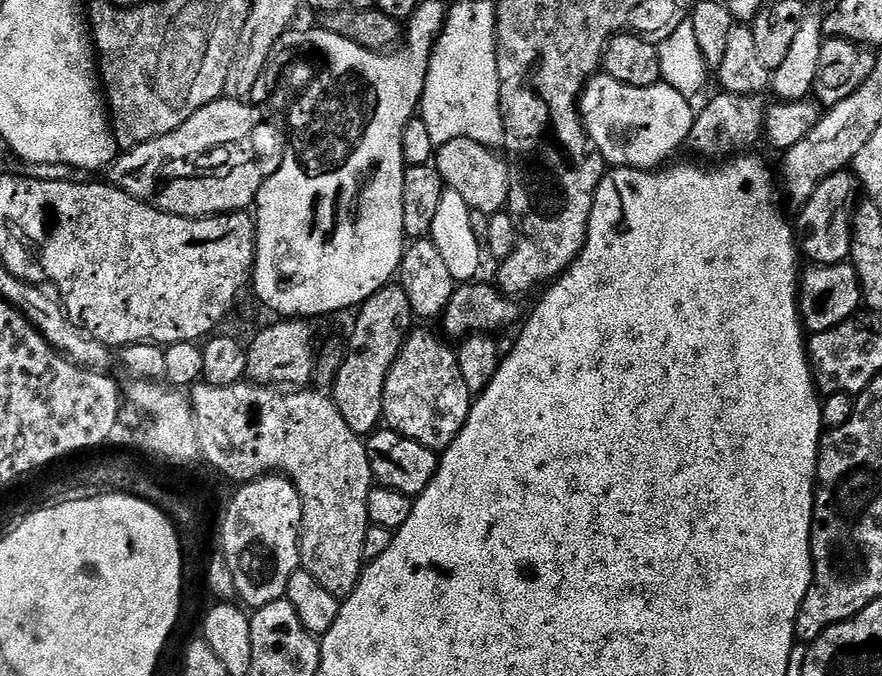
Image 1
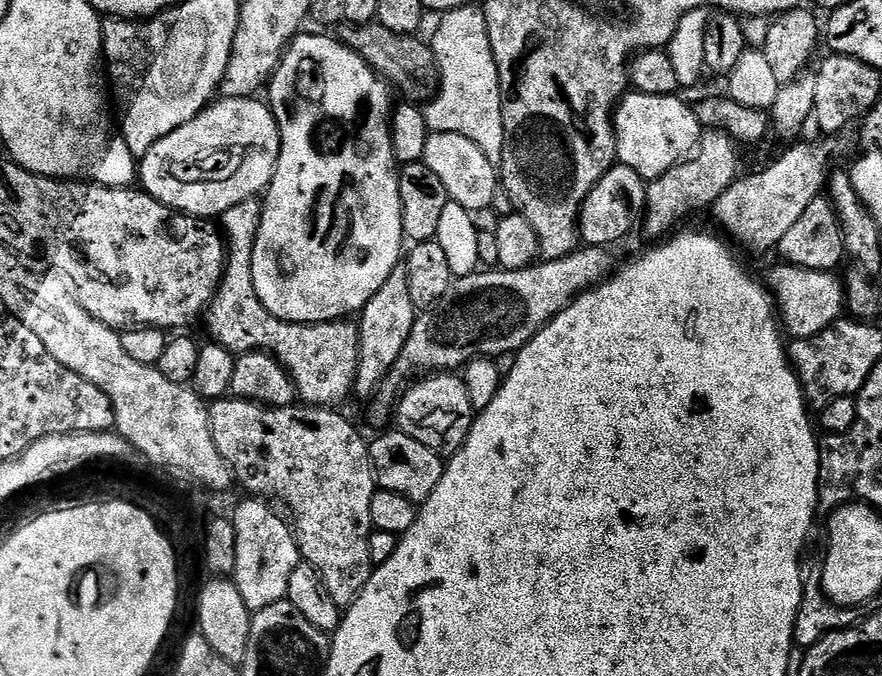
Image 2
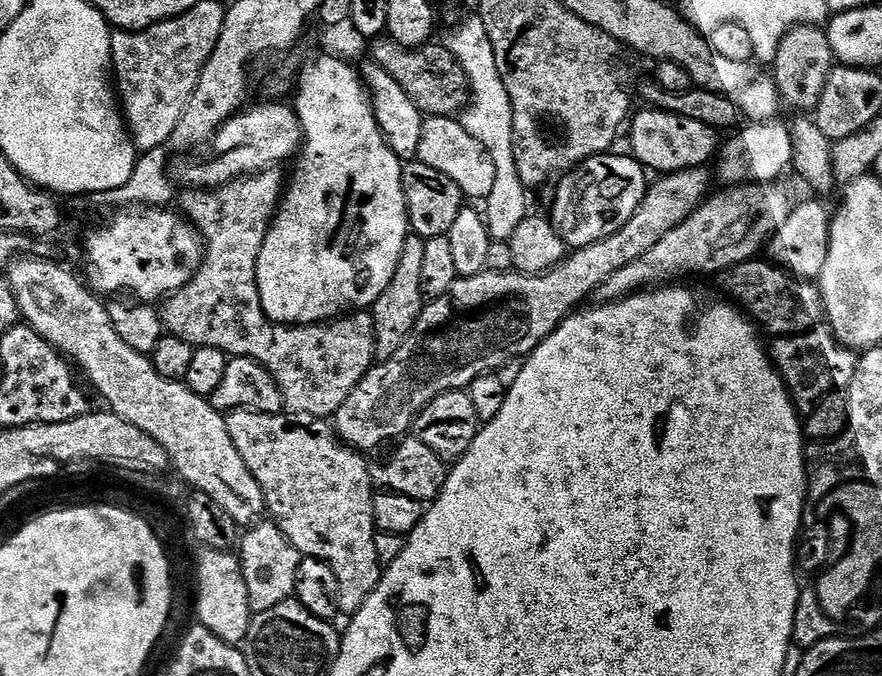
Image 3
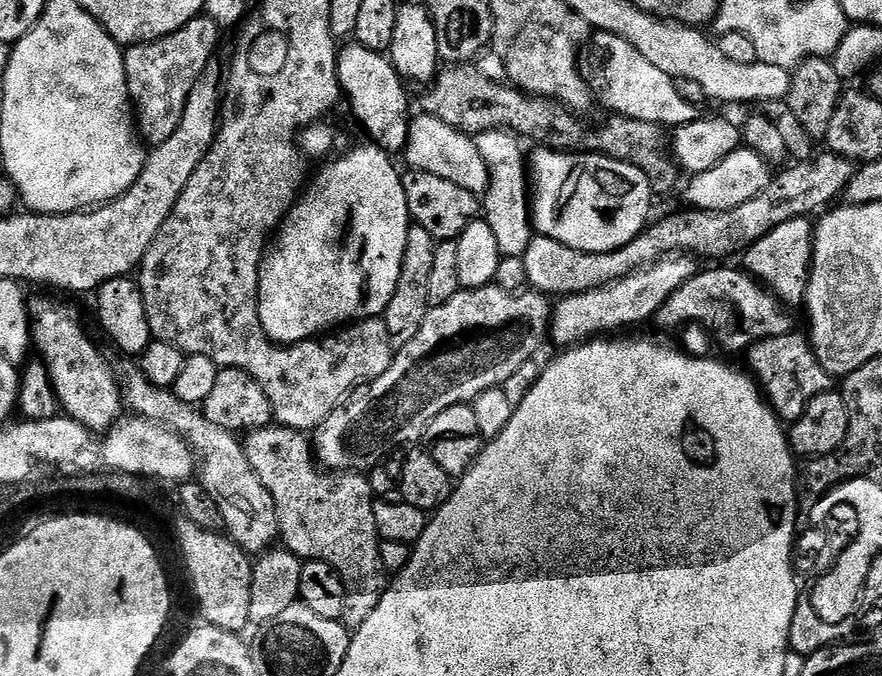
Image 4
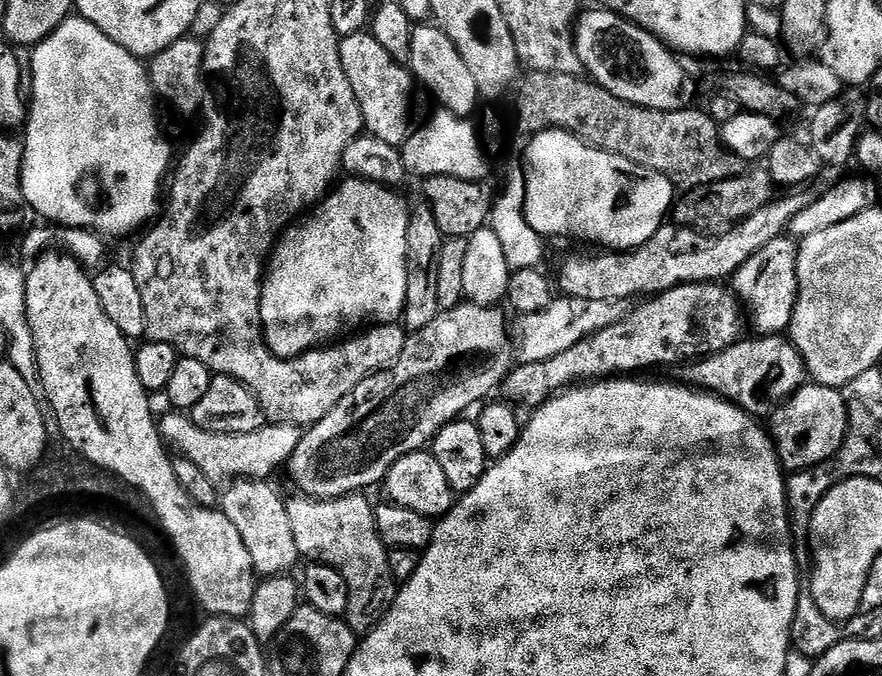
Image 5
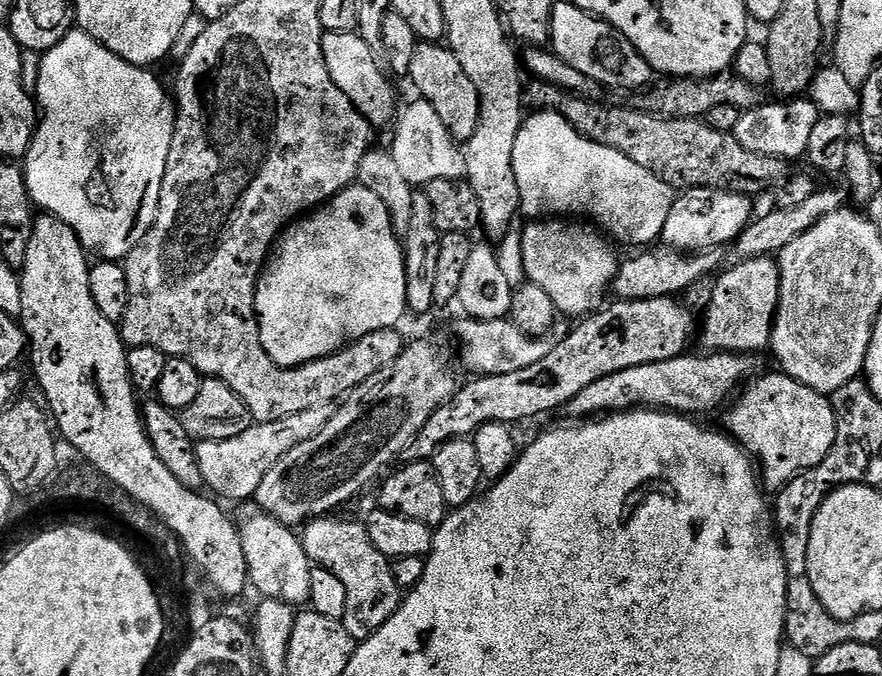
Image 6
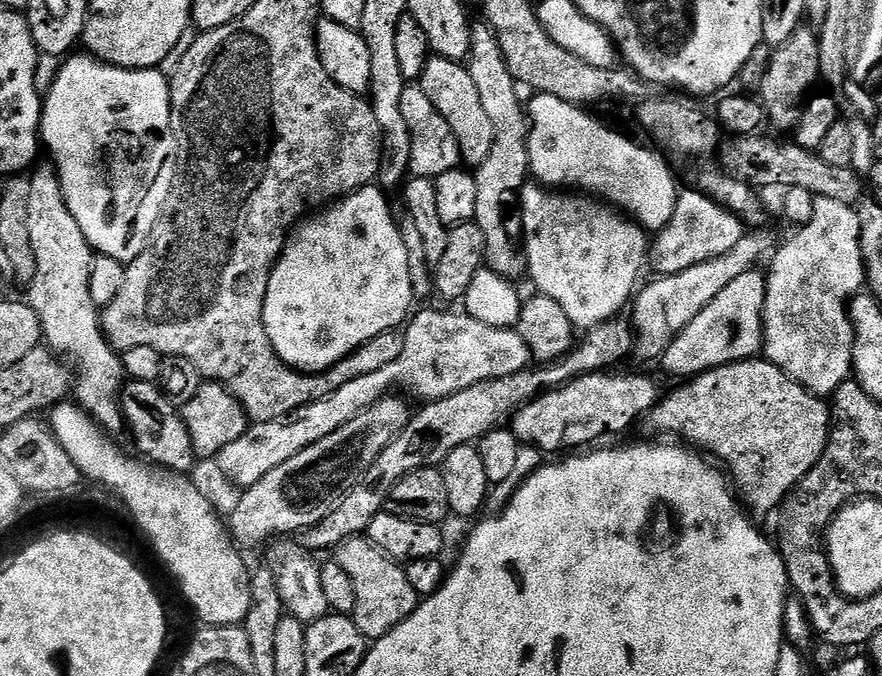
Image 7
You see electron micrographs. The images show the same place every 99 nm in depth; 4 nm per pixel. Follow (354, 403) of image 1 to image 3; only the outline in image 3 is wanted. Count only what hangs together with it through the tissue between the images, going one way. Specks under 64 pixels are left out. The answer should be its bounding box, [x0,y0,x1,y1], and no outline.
[371,234,426,360]

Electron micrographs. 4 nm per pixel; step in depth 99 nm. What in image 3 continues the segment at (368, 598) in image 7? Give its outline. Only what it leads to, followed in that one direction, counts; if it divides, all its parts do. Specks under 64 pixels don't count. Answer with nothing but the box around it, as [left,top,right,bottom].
[227,411,382,618]

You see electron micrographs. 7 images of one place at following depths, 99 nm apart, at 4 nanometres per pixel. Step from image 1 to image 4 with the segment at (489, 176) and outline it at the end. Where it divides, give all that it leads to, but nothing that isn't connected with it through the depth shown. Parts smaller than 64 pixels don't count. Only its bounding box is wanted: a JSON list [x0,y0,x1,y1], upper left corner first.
[403,114,488,194]

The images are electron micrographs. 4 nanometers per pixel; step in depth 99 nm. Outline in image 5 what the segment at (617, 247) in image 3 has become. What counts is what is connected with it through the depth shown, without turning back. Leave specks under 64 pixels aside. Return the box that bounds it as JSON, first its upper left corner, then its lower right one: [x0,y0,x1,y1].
[286,302,514,500]

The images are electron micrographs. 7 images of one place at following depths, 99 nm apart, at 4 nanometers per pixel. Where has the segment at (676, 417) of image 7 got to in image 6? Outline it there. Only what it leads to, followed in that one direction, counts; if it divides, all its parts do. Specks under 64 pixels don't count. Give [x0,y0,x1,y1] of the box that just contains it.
[723,370,836,490]

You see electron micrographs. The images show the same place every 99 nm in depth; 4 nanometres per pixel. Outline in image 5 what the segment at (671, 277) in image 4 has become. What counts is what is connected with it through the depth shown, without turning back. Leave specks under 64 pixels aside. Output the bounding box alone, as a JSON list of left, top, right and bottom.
[514,295,626,364]

